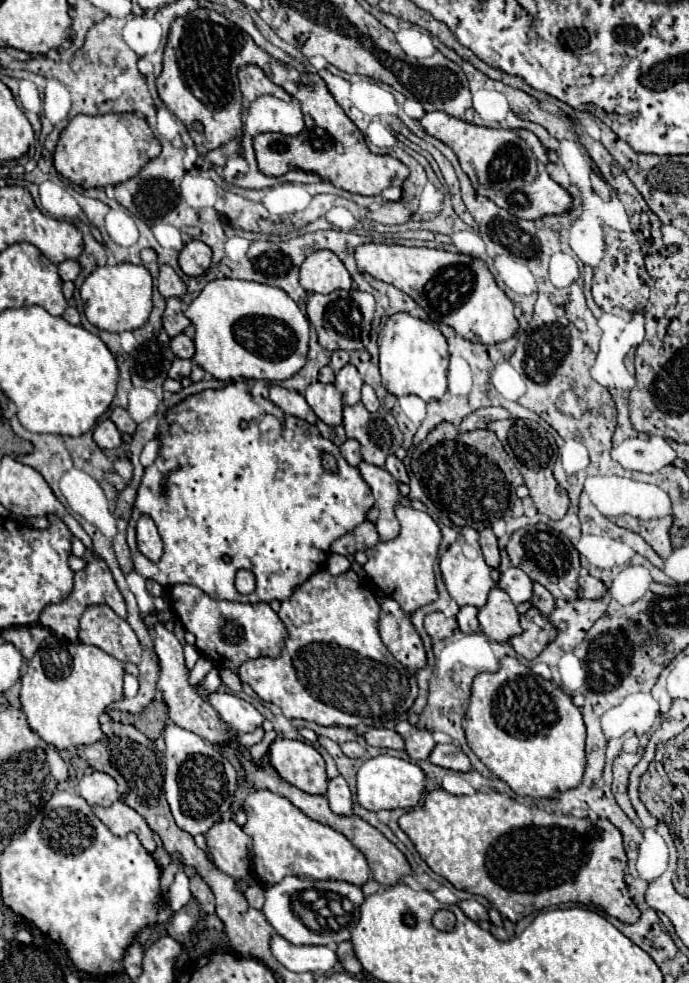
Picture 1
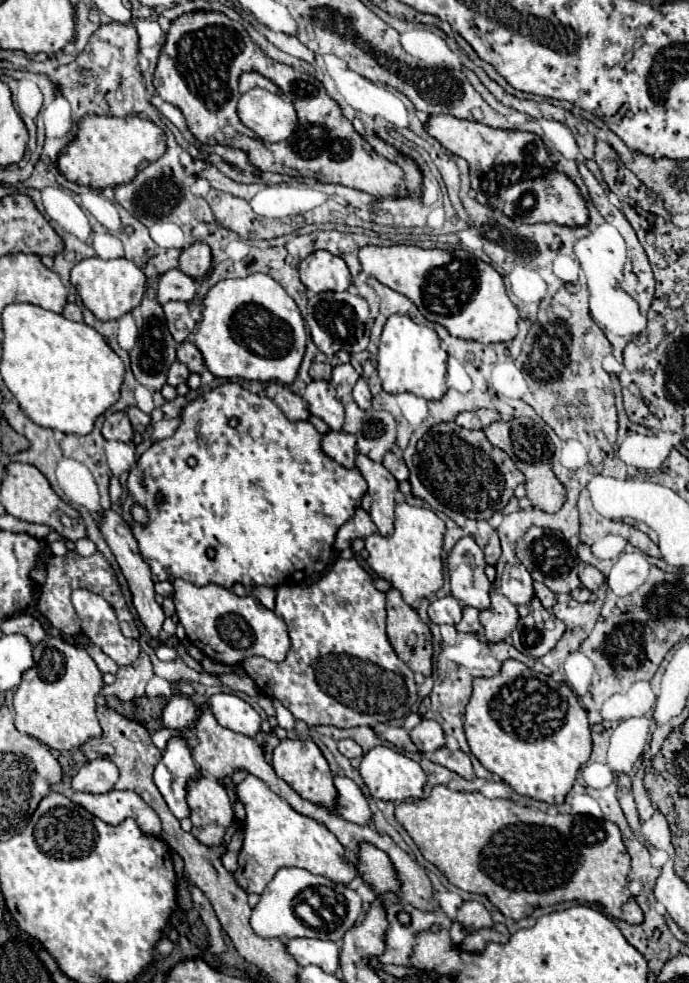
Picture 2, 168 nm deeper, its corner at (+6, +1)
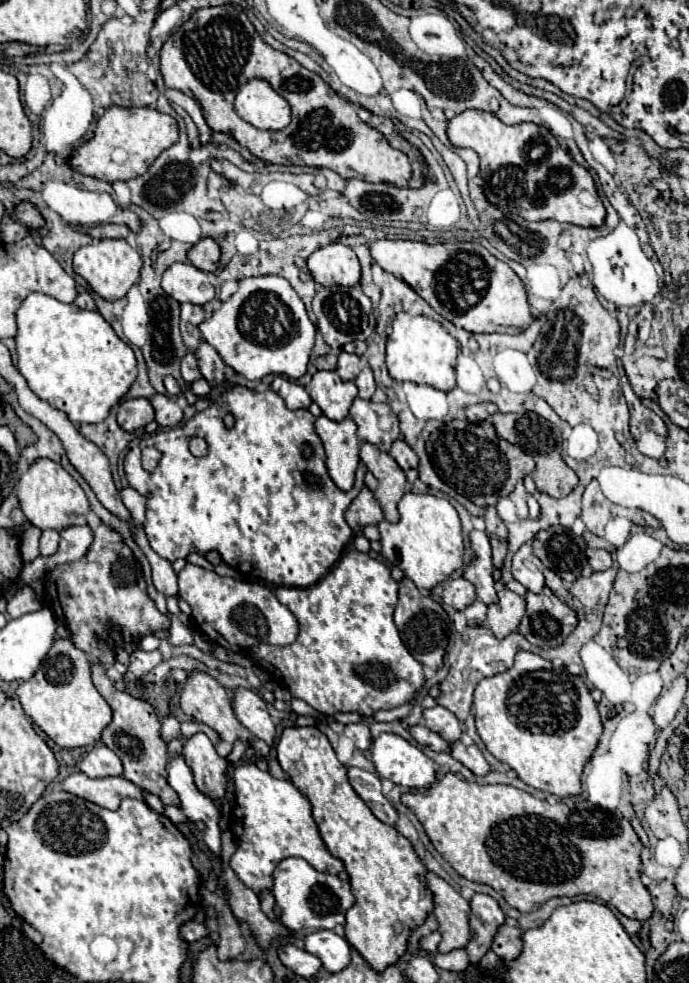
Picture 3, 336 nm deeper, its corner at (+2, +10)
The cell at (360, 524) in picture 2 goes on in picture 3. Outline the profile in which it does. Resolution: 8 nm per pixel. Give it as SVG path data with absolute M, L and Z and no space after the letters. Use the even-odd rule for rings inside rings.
M362 488L360 494L352 500L352 504L346 510L346 522L354 532L360 532L368 524L378 524L384 520L384 514L374 498L374 494L368 488Z

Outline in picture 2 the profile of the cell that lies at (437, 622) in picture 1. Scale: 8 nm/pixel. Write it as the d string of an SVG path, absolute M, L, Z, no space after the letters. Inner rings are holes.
M452 595L434 599L428 607L428 615L434 623L438 625L456 625L462 619L462 603L458 599L454 599Z

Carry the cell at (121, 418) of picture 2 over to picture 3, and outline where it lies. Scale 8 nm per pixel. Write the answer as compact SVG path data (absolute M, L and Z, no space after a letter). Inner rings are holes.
M134 398L134 400L120 402L116 420L118 420L120 428L126 432L134 432L136 428L146 426L148 422L154 420L154 410L150 406L150 400Z

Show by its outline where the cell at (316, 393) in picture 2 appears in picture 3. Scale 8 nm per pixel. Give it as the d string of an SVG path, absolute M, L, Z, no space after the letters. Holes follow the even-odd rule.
M316 372L306 390L310 398L320 406L324 416L336 422L348 418L352 400L358 394L354 382L342 382L336 372Z

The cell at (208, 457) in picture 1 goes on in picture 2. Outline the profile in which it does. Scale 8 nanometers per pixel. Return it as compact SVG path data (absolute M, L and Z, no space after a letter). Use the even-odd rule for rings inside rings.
M238 383L220 385L220 387L204 393L196 401L192 401L184 409L182 425L176 429L176 433L164 441L154 443L150 449L146 449L138 457L136 467L132 467L128 473L128 499L122 505L122 517L130 523L134 537L138 539L140 555L152 569L152 581L154 583L174 581L174 579L182 577L194 585L216 583L226 589L230 589L234 583L242 583L244 587L256 587L256 585L278 587L278 585L286 585L286 583L302 583L302 581L308 581L308 579L320 575L322 571L326 571L326 567L332 561L332 545L336 539L336 531L354 515L354 507L360 507L360 499L368 487L366 487L366 481L358 469L344 469L342 465L338 465L336 461L326 457L320 449L320 439L322 439L322 435L314 429L314 425L310 425L310 421L286 419L286 415L268 397L250 393L250 391L242 389ZM188 457L194 457L198 461L196 467L188 467L188 463L186 463ZM134 503L146 507L146 511L148 511L146 525L140 525L132 519L130 507Z

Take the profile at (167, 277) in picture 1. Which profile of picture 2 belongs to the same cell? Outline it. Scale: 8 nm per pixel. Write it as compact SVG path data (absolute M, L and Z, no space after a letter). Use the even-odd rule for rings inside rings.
M172 269L160 277L158 301L164 305L168 301L192 301L196 295L196 283L192 277L184 275L180 269Z

